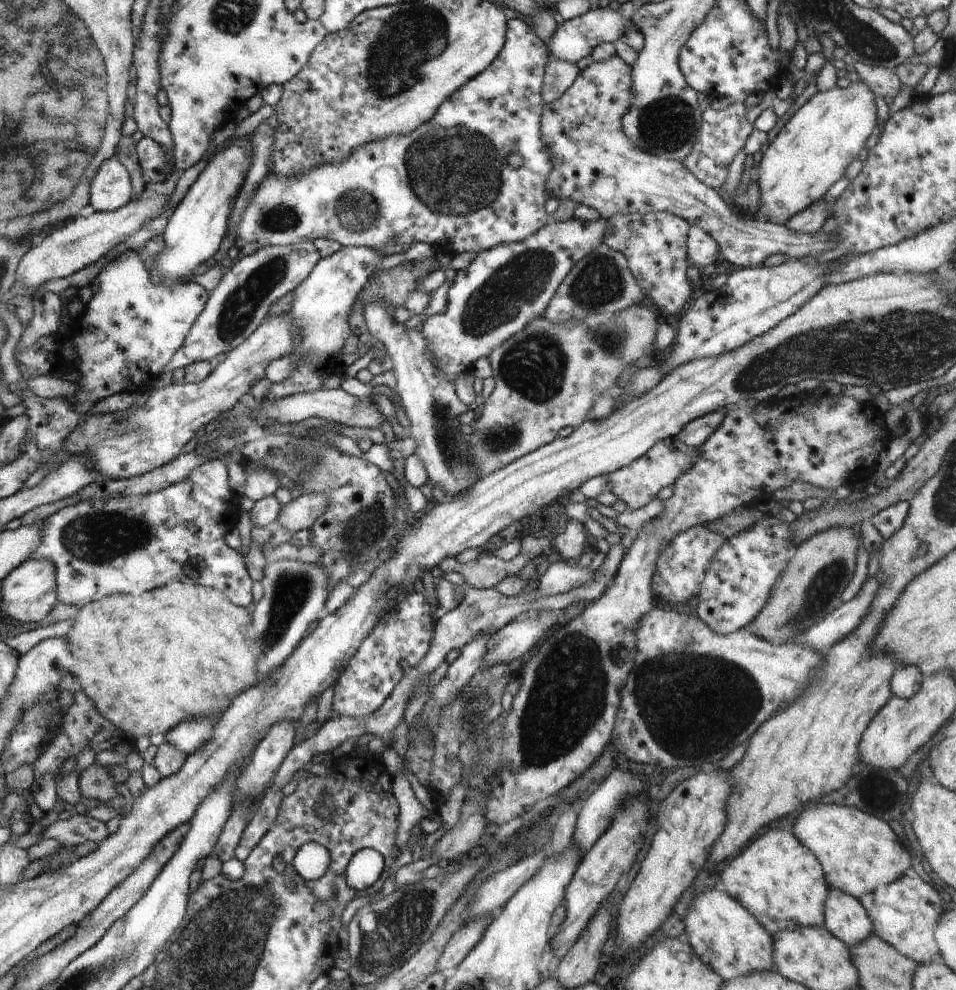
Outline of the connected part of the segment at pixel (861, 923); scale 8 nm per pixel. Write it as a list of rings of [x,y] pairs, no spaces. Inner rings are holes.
[[[833,888],[824,902],[824,926],[848,948],[864,942],[874,930],[861,902]]]

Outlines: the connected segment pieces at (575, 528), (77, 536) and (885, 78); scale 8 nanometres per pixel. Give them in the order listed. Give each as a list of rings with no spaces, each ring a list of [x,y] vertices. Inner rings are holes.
[[[568,519],[564,527],[557,530],[552,544],[563,560],[583,558],[587,551],[585,526],[576,519]]]
[[[210,459],[198,466],[198,470],[192,470],[186,480],[167,486],[160,492],[142,496],[122,495],[62,508],[44,520],[43,542],[40,542],[33,558],[55,563],[59,601],[78,608],[112,595],[140,596],[170,581],[218,589],[232,604],[249,606],[252,604],[253,580],[246,570],[244,555],[226,545],[224,540],[239,519],[238,510],[230,504],[232,491],[228,486],[228,473],[225,462]]]
[[[859,62],[851,64],[850,68],[854,68],[860,74],[860,78],[877,97],[895,98],[902,90],[902,83],[893,70],[880,66],[868,66]]]

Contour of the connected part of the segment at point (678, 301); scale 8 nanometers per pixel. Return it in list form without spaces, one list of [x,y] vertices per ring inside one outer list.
[[[666,211],[648,214],[615,214],[608,220],[608,234],[604,234],[604,244],[621,252],[627,260],[636,284],[643,288],[648,300],[658,306],[661,312],[676,316],[688,298],[692,296],[694,285],[686,278],[688,270],[687,234],[689,224],[684,218]]]

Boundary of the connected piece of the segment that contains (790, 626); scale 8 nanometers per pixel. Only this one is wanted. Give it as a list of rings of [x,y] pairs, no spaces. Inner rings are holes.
[[[836,527],[817,532],[797,544],[780,574],[780,580],[772,586],[768,602],[752,620],[752,634],[775,645],[792,644],[810,626],[836,610],[842,603],[840,598],[844,588],[854,576],[860,539],[859,533],[851,527]]]

